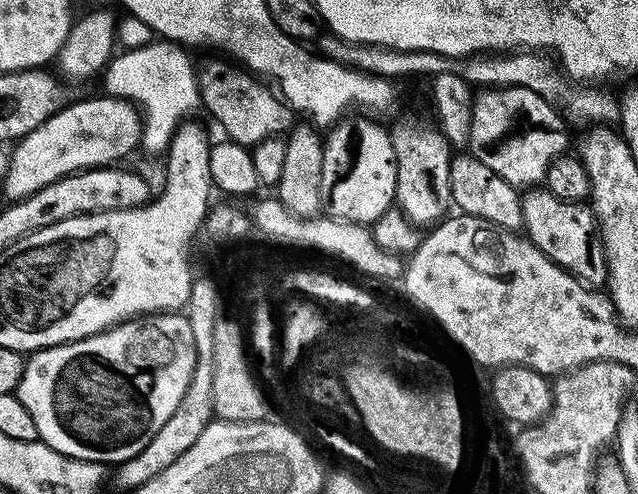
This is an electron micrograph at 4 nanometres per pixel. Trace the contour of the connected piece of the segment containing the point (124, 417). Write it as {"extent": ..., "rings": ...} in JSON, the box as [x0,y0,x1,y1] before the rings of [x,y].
{"extent":[17,314,196,465],"rings":[[[186,314],[144,315],[96,335],[34,352],[26,360],[17,394],[21,405],[33,416],[42,443],[65,457],[118,465],[135,459],[137,453],[153,441],[157,429],[177,413],[181,397],[185,397],[185,389],[189,389],[196,362],[195,338]]]}

